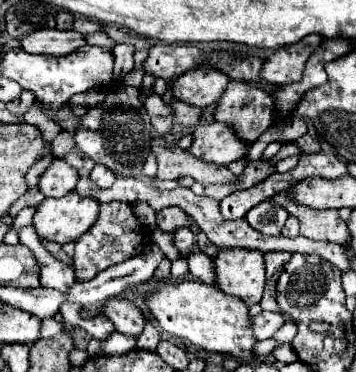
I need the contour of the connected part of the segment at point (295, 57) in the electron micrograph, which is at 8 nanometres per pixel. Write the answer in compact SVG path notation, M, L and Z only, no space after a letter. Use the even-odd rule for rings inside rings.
M311 35L311 37L305 37L303 41L291 45L291 51L279 49L277 53L269 55L261 67L261 73L259 73L261 79L275 83L275 85L299 81L303 77L305 61L313 53L313 45L319 45L319 43L321 43L321 37Z

